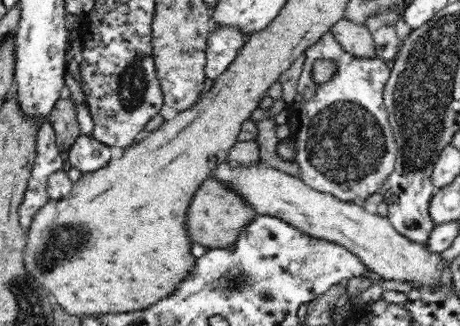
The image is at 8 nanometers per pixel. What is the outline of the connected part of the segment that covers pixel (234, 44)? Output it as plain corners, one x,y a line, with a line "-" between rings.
213,26
209,31
205,58
205,76
215,80
234,61
247,38
232,26

